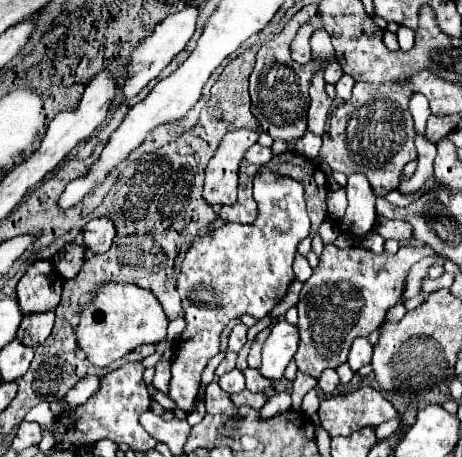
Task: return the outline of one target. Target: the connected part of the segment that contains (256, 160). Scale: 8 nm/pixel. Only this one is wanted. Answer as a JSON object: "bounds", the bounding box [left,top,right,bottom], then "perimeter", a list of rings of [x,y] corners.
{"bounds":[245,143,273,167],"perimeter":[[[255,143],[253,147],[249,147],[249,151],[245,153],[245,161],[251,163],[251,165],[257,165],[257,167],[267,165],[271,157],[273,157],[271,149],[269,149],[269,147],[263,147],[263,145],[259,145],[259,143]]]}

